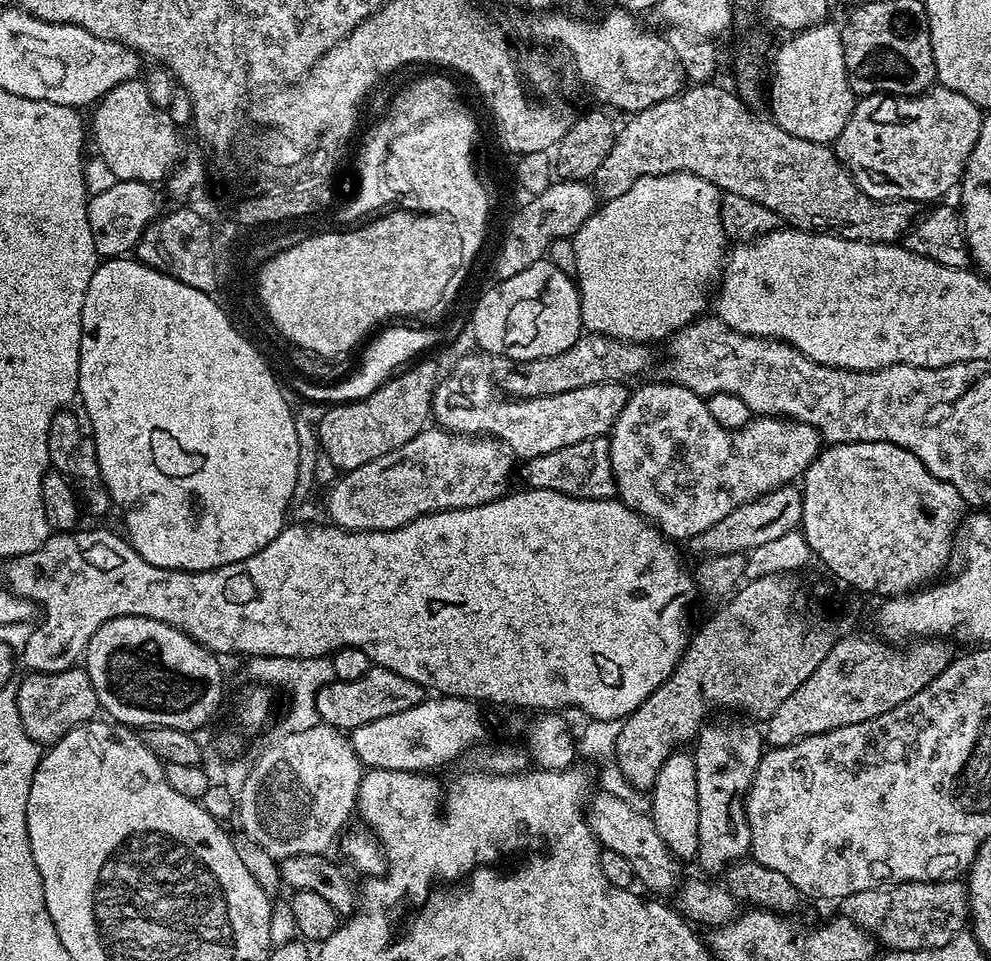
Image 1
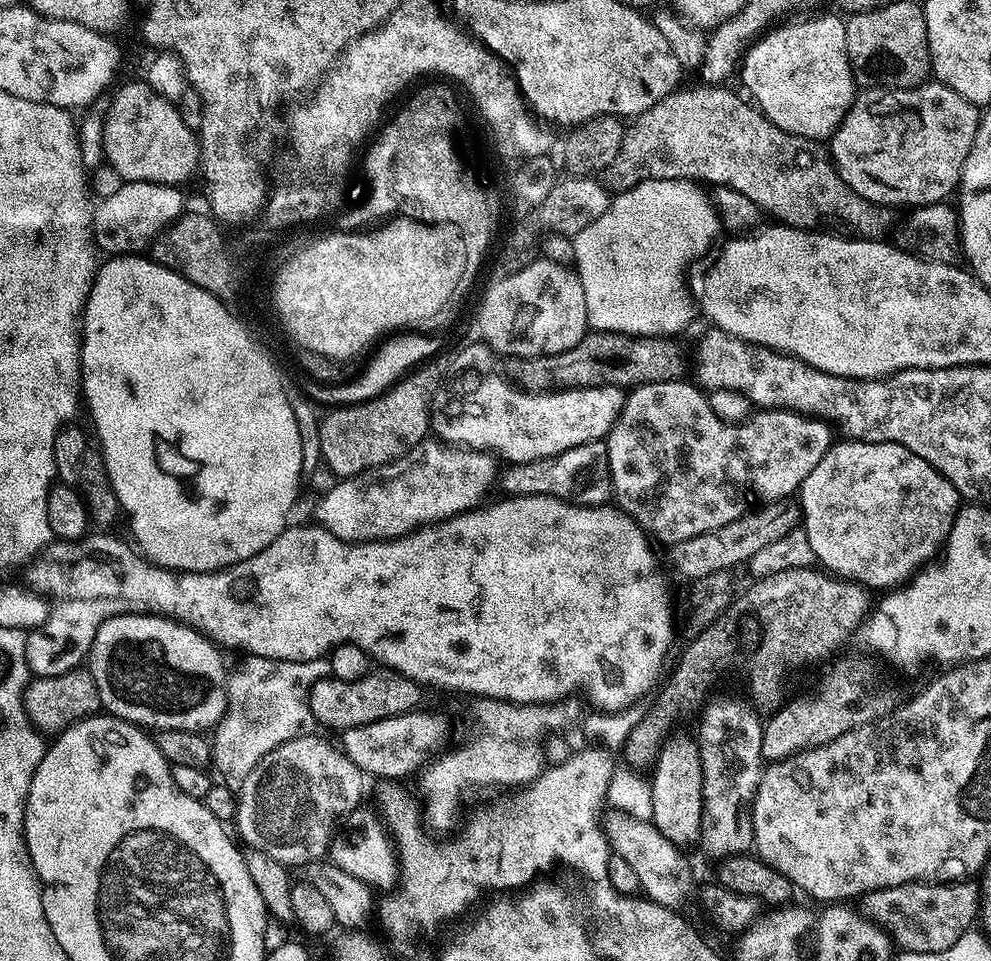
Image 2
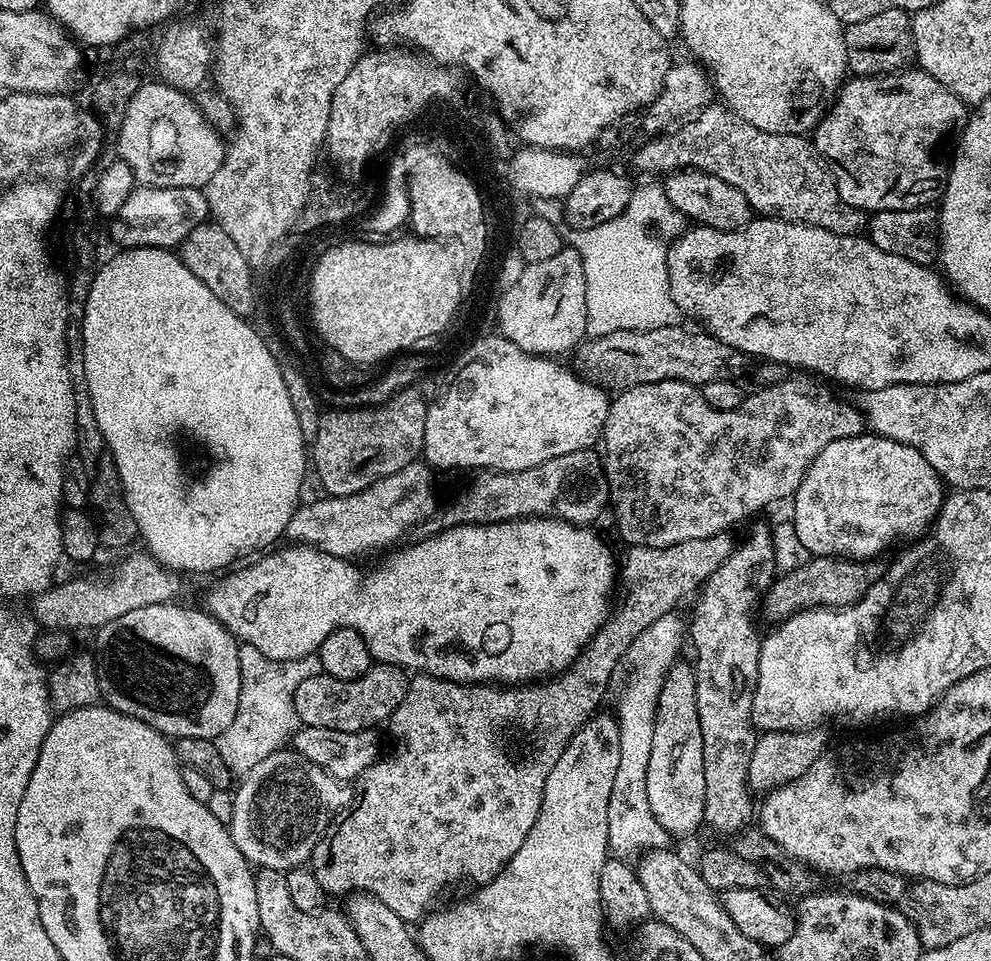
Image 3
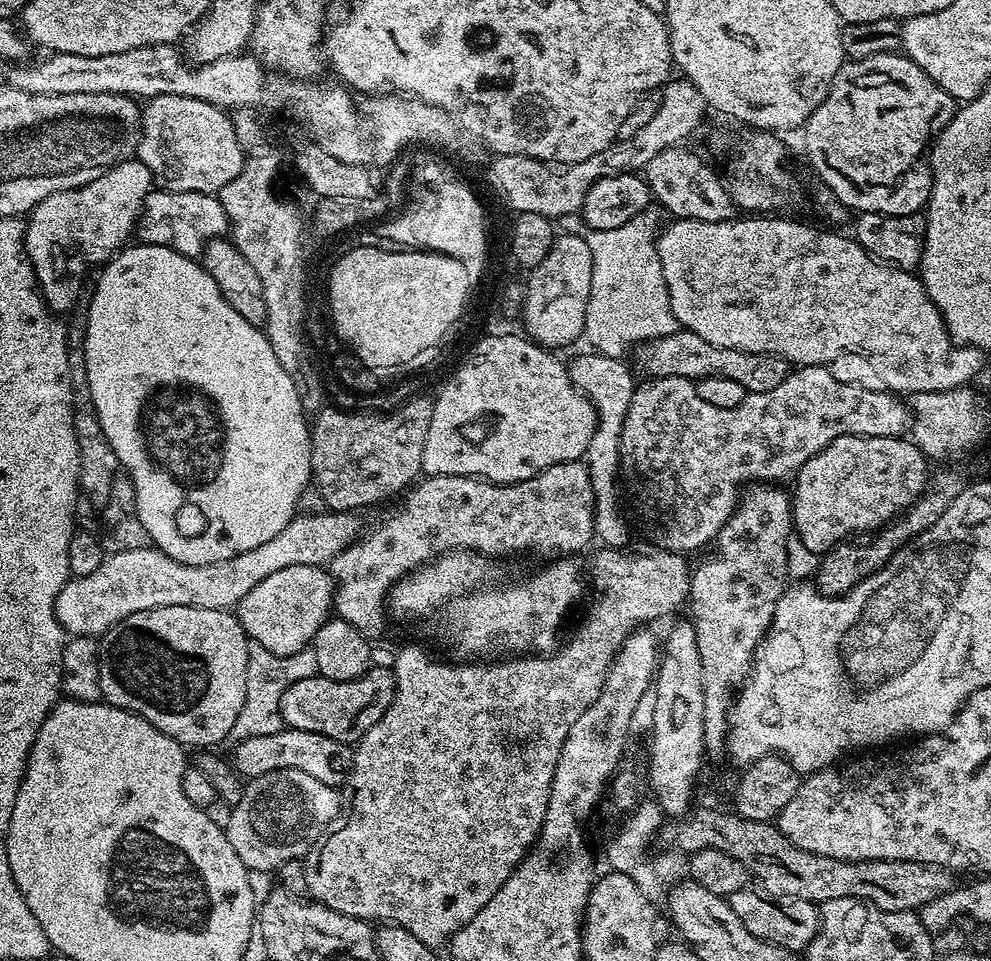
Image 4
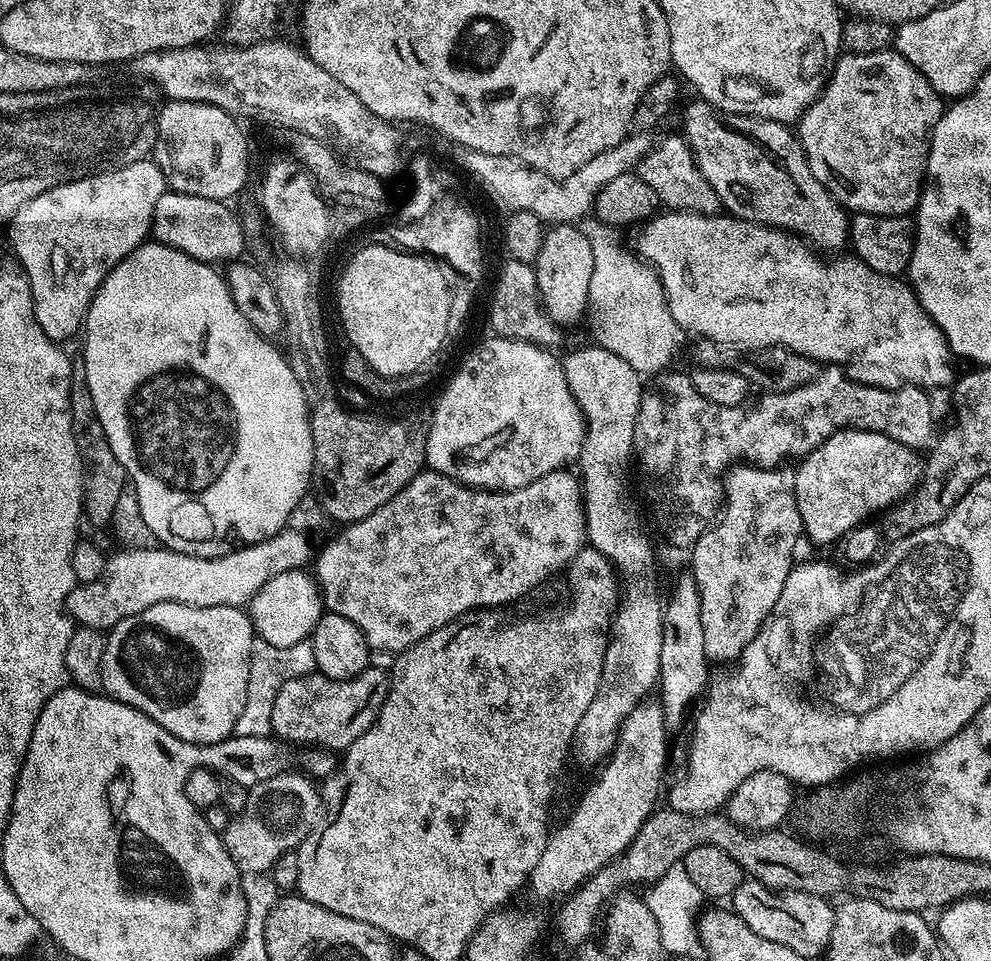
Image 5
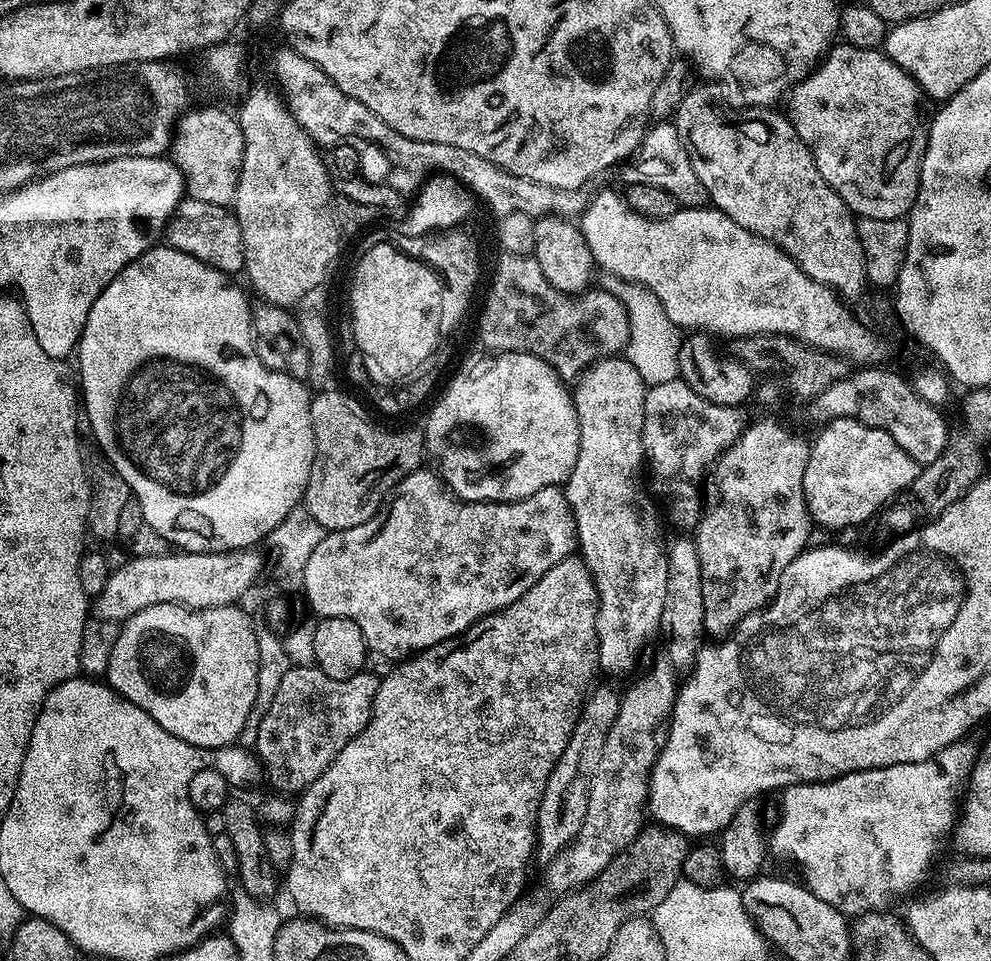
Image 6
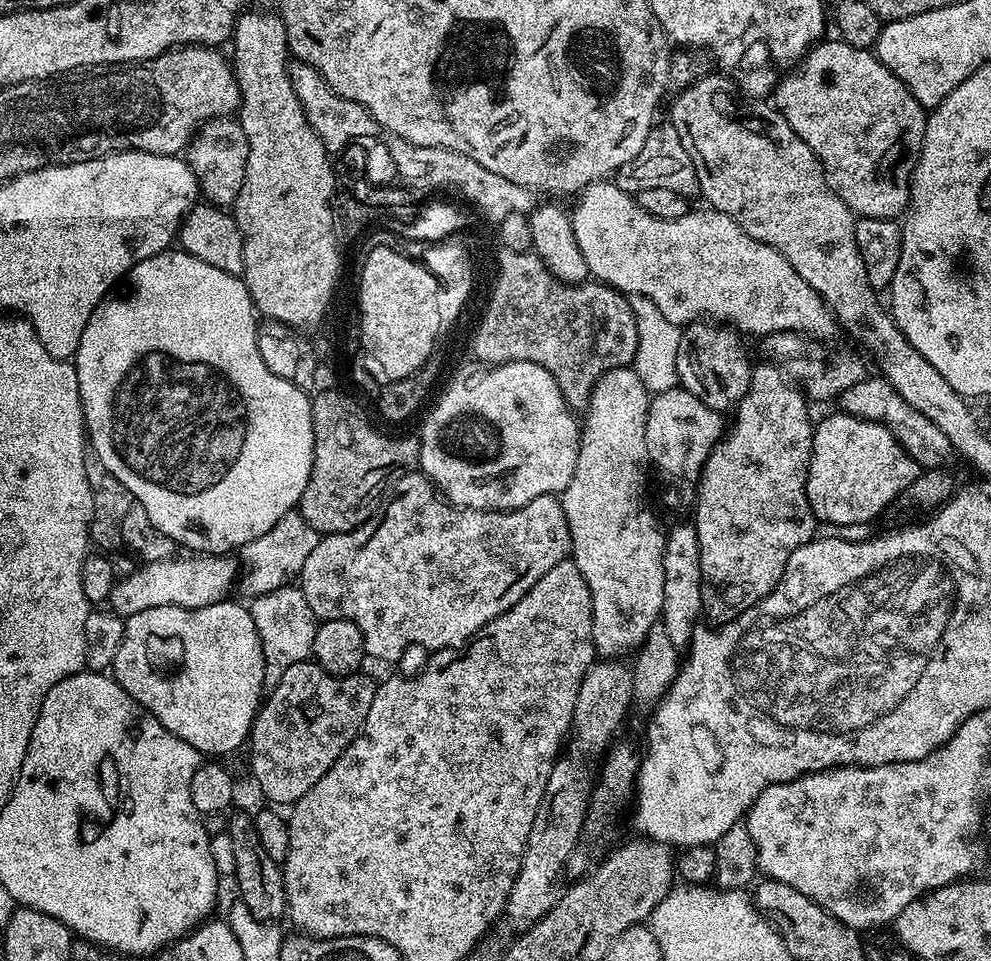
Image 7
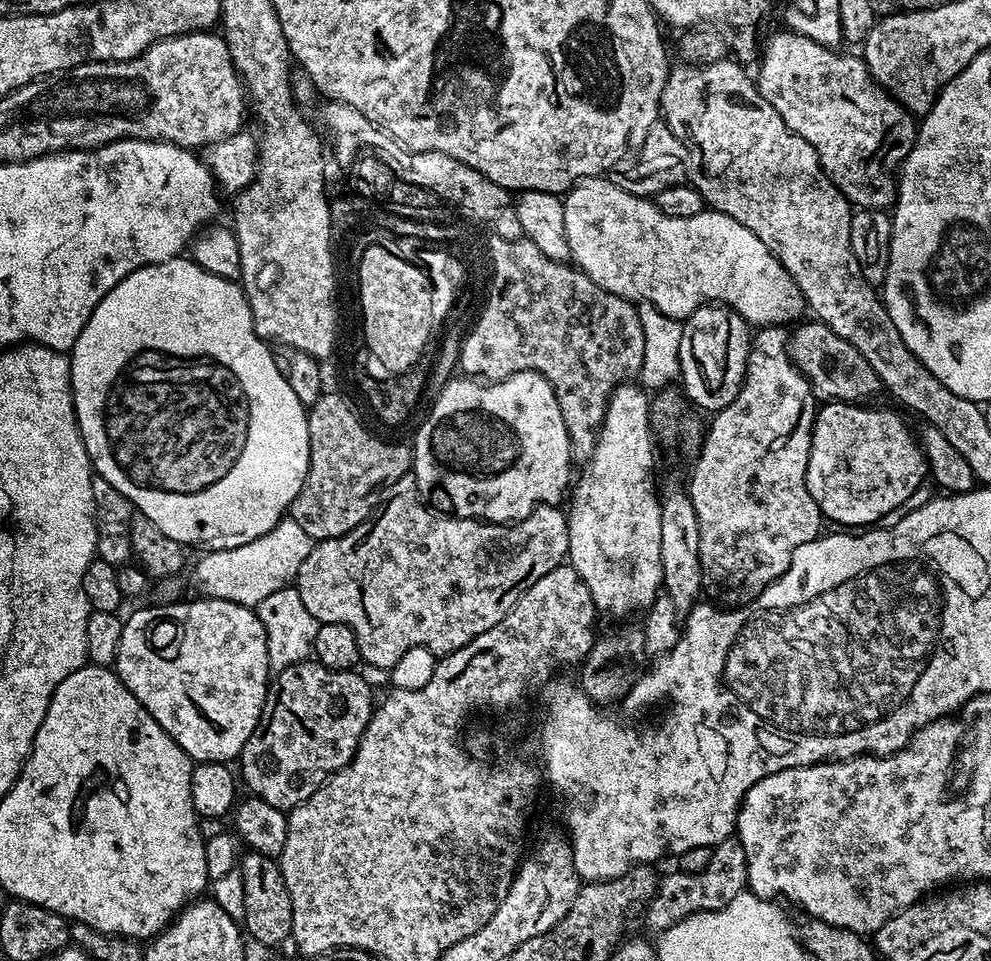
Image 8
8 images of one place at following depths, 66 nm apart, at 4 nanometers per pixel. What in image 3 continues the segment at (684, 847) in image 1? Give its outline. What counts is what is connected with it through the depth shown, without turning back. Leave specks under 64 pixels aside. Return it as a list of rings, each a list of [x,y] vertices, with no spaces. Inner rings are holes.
[[[691,663],[674,664],[666,674],[658,696],[654,736],[646,769],[646,791],[654,818],[672,838],[688,836],[702,828],[706,806],[706,770],[702,762],[696,670]]]

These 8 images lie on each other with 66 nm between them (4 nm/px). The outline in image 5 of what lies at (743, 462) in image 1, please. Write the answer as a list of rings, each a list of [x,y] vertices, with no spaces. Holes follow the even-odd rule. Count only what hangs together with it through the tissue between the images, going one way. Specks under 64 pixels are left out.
[[[828,366],[817,371],[806,386],[785,392],[765,392],[757,395],[756,401],[753,399],[738,406],[718,406],[714,402],[706,402],[706,398],[694,390],[694,382],[687,371],[672,371],[657,375],[652,380],[653,384],[643,389],[632,450],[638,464],[644,467],[644,496],[648,499],[648,508],[661,534],[676,548],[691,549],[700,535],[712,527],[724,502],[726,473],[741,462],[755,464],[757,468],[779,468],[785,462],[792,462],[788,460],[808,456],[815,448],[822,446],[826,438],[844,428],[881,432],[913,450],[927,449],[934,440],[932,431],[936,428],[936,420],[932,417],[932,404],[925,389],[911,386],[879,388],[873,384],[859,384],[839,366]]]

